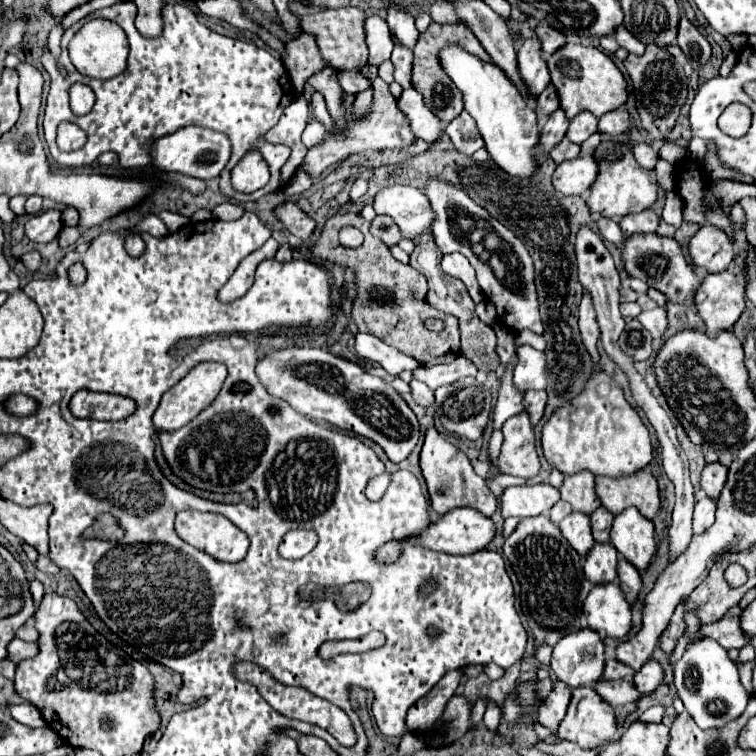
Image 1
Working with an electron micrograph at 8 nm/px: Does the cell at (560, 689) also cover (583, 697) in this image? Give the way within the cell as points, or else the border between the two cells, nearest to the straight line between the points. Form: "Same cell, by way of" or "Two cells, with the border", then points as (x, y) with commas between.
Two cells, with the border (538, 723), (548, 728), (551, 735), (557, 734), (559, 725), (562, 723), (562, 720), (564, 720), (567, 714), (567, 709), (571, 700), (571, 689)

